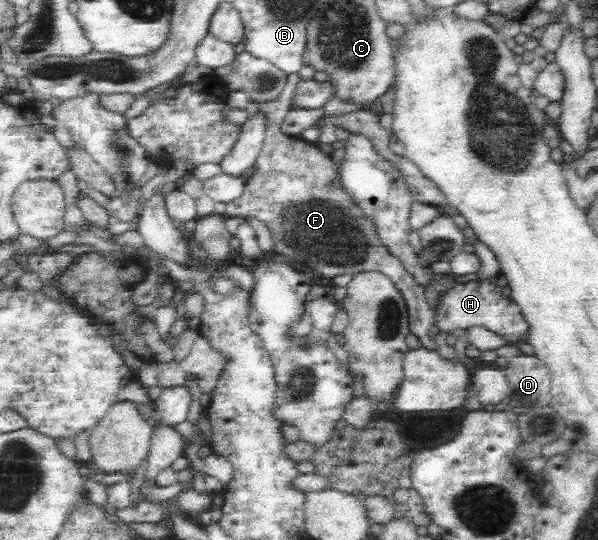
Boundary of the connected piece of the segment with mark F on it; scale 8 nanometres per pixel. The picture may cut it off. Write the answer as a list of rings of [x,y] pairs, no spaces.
[[[297,72],[287,75],[287,86],[273,100],[259,103],[265,120],[264,143],[257,156],[252,173],[246,178],[241,195],[226,202],[227,217],[257,218],[271,231],[275,254],[285,258],[299,258],[299,264],[313,270],[325,281],[334,276],[375,271],[389,275],[405,297],[409,313],[409,330],[421,339],[421,346],[436,350],[440,339],[431,337],[434,313],[425,295],[424,287],[389,252],[378,237],[375,223],[359,208],[341,184],[339,165],[330,154],[322,152],[317,144],[297,142],[293,135],[283,134],[281,126],[292,109],[295,86],[301,81]]]

